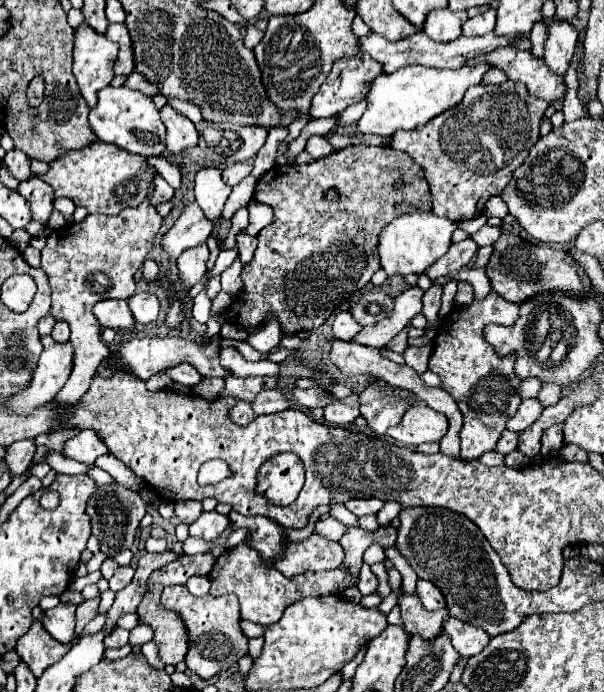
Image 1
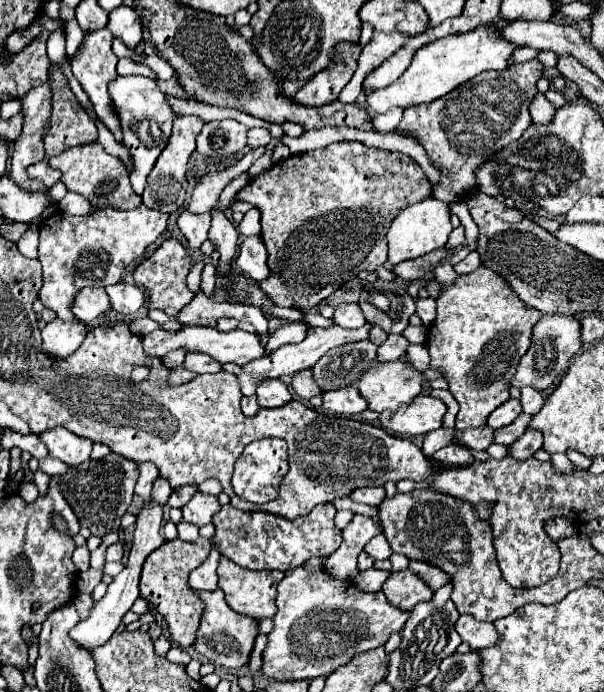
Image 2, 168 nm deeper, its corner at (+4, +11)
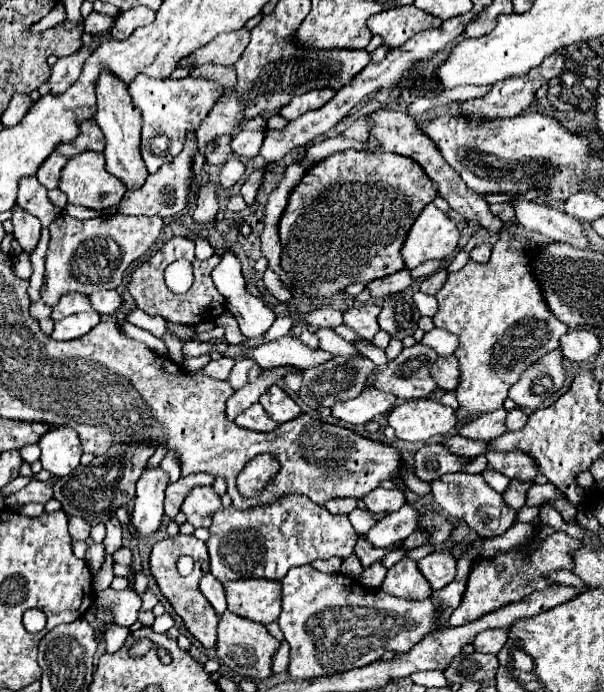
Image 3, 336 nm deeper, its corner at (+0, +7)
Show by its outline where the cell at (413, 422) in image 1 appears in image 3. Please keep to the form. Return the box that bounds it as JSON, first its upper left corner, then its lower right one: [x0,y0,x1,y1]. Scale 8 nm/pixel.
[388,400,456,442]

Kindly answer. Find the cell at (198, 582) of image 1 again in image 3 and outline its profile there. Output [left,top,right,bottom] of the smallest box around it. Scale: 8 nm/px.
[200,572,226,616]

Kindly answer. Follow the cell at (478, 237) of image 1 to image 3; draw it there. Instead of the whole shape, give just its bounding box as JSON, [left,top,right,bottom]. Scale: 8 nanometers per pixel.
[410,260,442,280]

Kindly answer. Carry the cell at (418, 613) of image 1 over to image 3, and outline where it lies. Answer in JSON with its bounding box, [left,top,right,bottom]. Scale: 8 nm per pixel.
[382,558,432,600]

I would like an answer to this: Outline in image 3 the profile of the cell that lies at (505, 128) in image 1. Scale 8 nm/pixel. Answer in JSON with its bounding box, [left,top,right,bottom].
[460,54,566,120]

